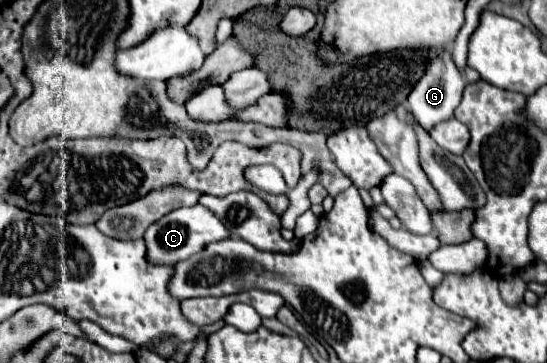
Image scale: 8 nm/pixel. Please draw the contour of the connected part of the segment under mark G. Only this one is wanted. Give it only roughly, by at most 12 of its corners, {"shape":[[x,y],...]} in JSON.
{"shape":[[449,50],[429,58],[409,110],[429,130],[449,120],[465,80]]}

